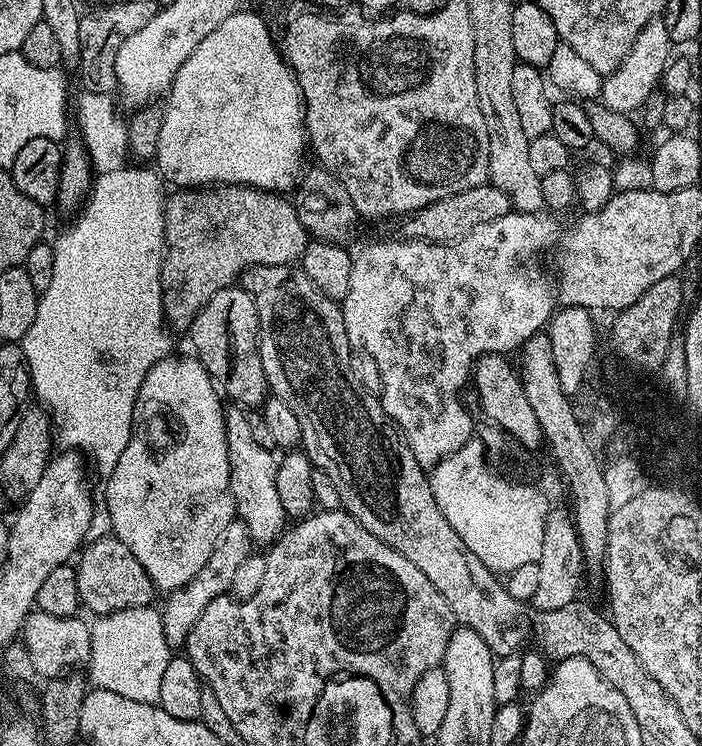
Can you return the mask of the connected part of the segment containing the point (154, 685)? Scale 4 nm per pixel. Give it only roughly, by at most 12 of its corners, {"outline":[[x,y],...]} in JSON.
{"outline":[[155,607],[91,621],[91,683],[159,704],[170,649]]}

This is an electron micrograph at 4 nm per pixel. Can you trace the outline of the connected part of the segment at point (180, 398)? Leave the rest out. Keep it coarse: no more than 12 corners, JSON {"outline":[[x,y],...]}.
{"outline":[[198,359],[146,374],[106,478],[111,535],[164,594],[236,516]]}

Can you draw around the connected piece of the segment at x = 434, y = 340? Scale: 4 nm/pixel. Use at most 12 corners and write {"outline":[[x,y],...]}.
{"outline":[[552,214],[352,258],[348,342],[431,470],[476,361],[551,320]]}

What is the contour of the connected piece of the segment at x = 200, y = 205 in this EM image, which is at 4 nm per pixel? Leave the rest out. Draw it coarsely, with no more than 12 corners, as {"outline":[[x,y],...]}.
{"outline":[[242,184],[167,197],[164,318],[187,329],[308,231],[287,195]]}

